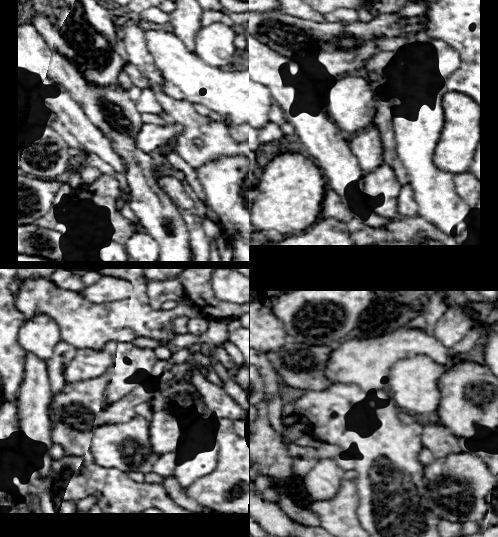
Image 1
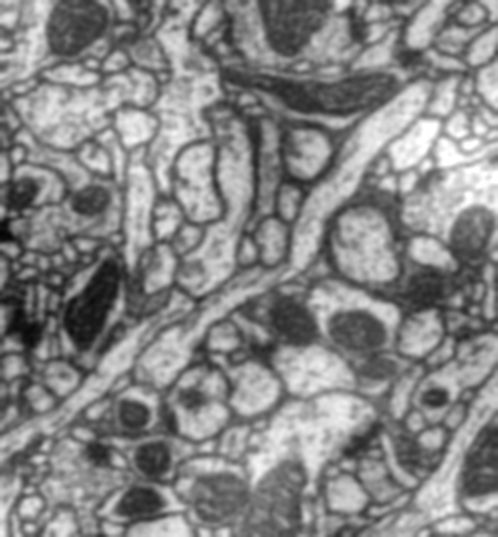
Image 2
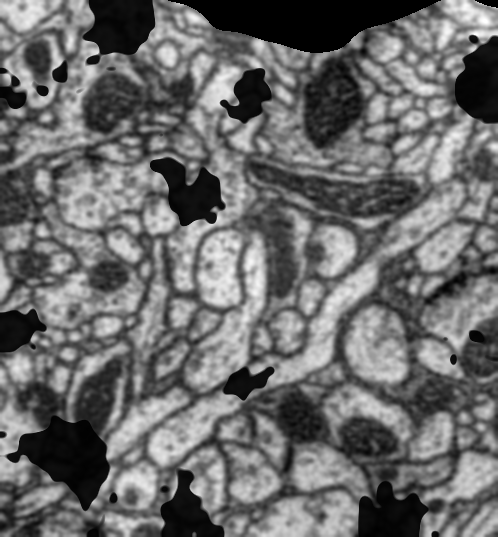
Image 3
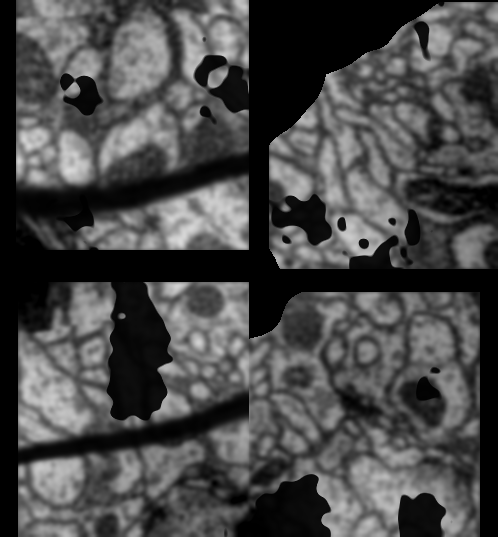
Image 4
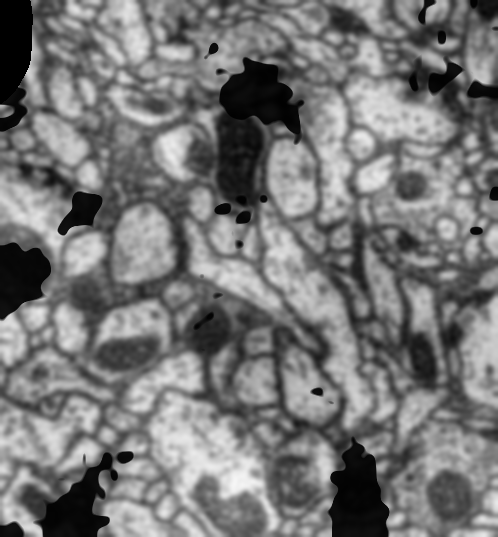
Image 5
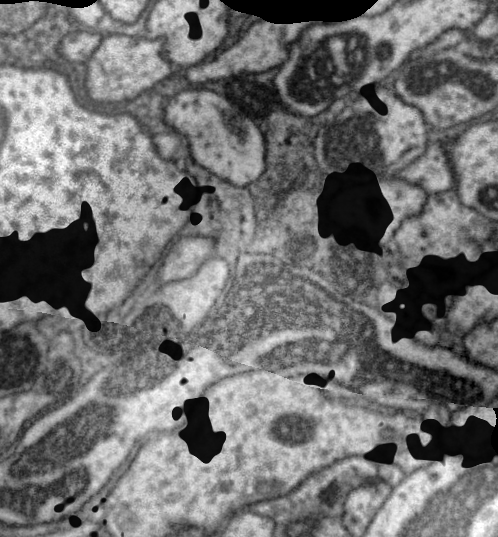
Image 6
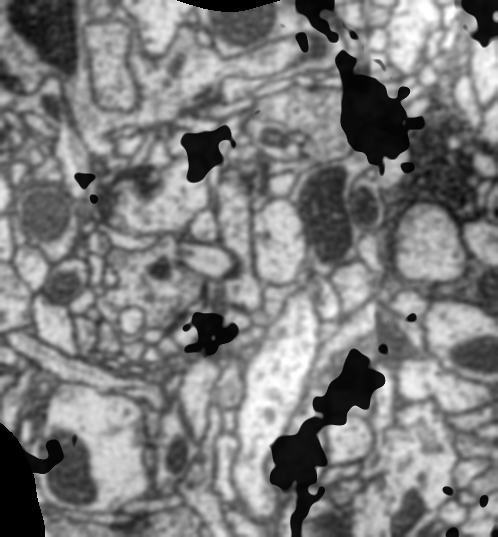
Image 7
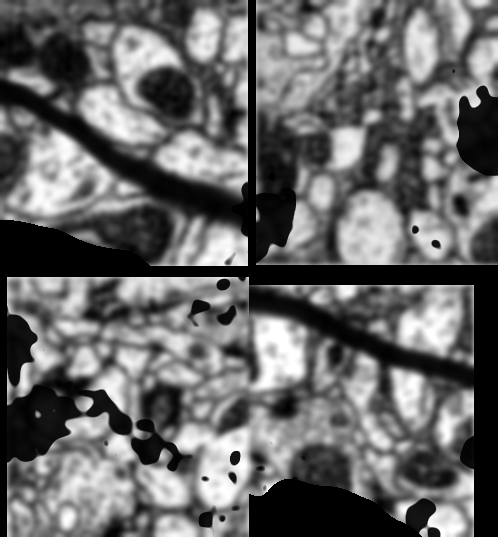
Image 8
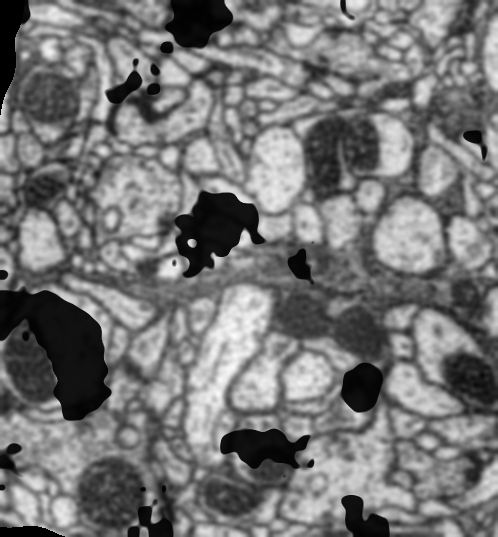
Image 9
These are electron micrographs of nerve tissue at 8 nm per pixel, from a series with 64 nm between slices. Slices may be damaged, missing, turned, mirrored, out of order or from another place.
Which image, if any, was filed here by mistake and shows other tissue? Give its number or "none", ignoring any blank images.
6

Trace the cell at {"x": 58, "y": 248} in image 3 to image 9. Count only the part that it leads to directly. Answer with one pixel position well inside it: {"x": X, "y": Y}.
{"x": 48, "y": 185}

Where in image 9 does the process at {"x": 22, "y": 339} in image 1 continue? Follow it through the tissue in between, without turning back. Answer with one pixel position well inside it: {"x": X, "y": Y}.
{"x": 199, "y": 157}

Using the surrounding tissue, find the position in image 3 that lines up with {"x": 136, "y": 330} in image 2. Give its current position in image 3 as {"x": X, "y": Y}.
{"x": 144, "y": 412}

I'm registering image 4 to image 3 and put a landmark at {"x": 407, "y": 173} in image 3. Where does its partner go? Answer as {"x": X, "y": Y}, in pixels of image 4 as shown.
{"x": 407, "y": 170}

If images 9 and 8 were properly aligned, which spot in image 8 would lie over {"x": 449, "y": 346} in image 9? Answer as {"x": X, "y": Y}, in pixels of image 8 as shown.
{"x": 156, "y": 65}

